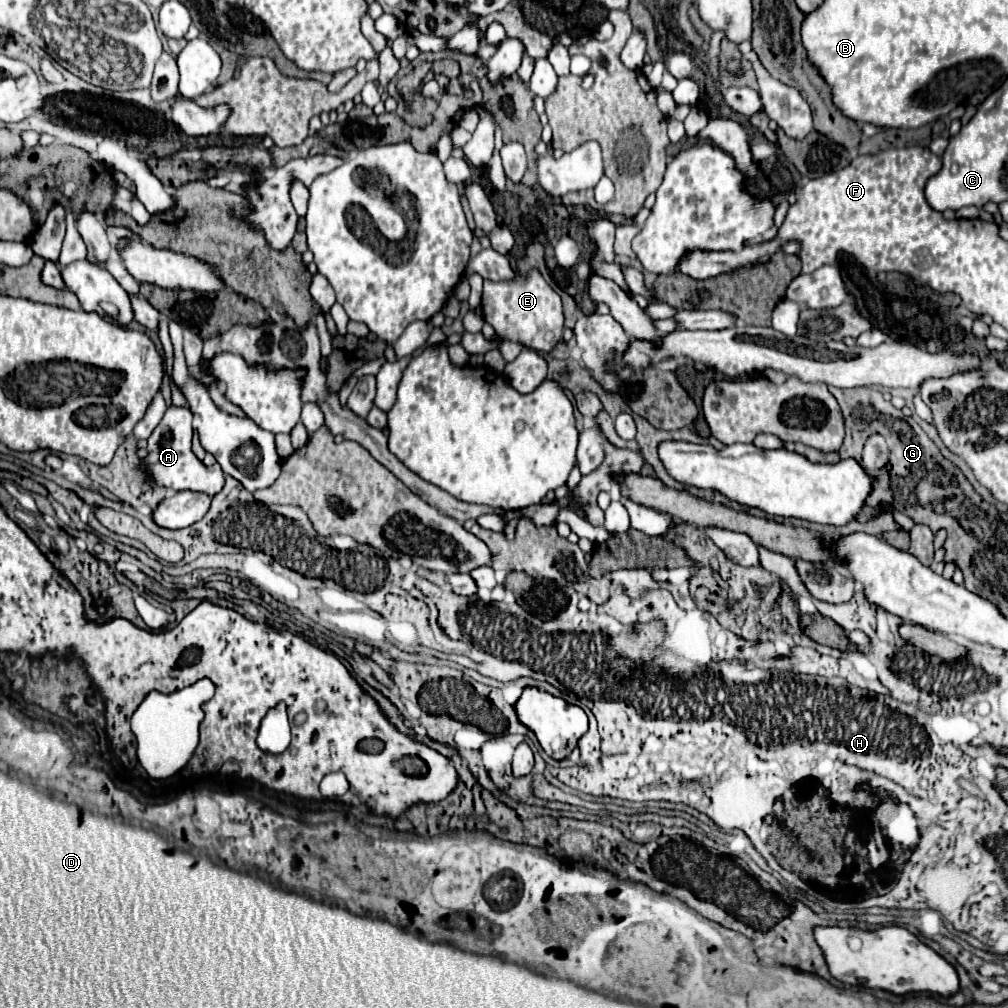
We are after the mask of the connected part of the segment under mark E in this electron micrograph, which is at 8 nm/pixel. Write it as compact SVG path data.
M532 268L526 276L518 276L514 280L504 282L484 280L484 294L480 306L484 322L488 322L506 340L520 342L522 346L540 352L550 352L562 340L564 332L562 300L546 284L546 280L536 268Z

